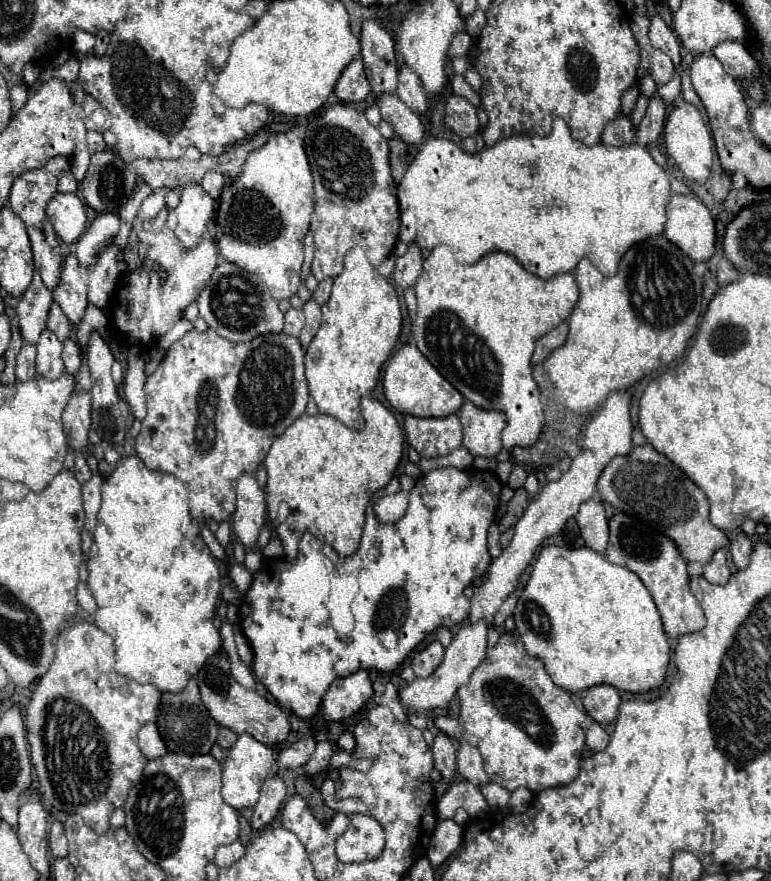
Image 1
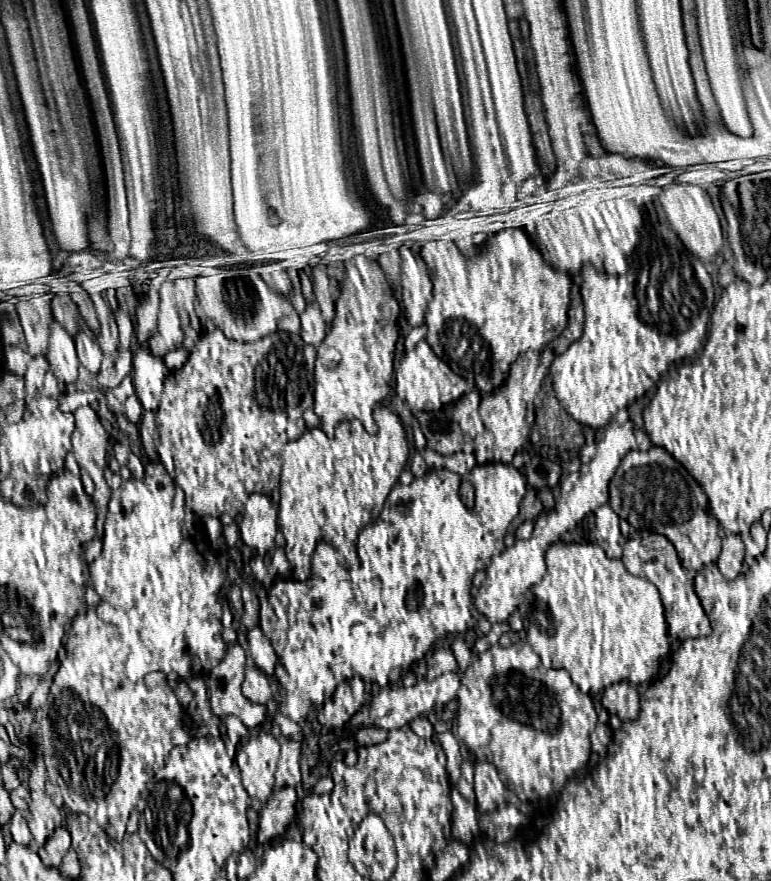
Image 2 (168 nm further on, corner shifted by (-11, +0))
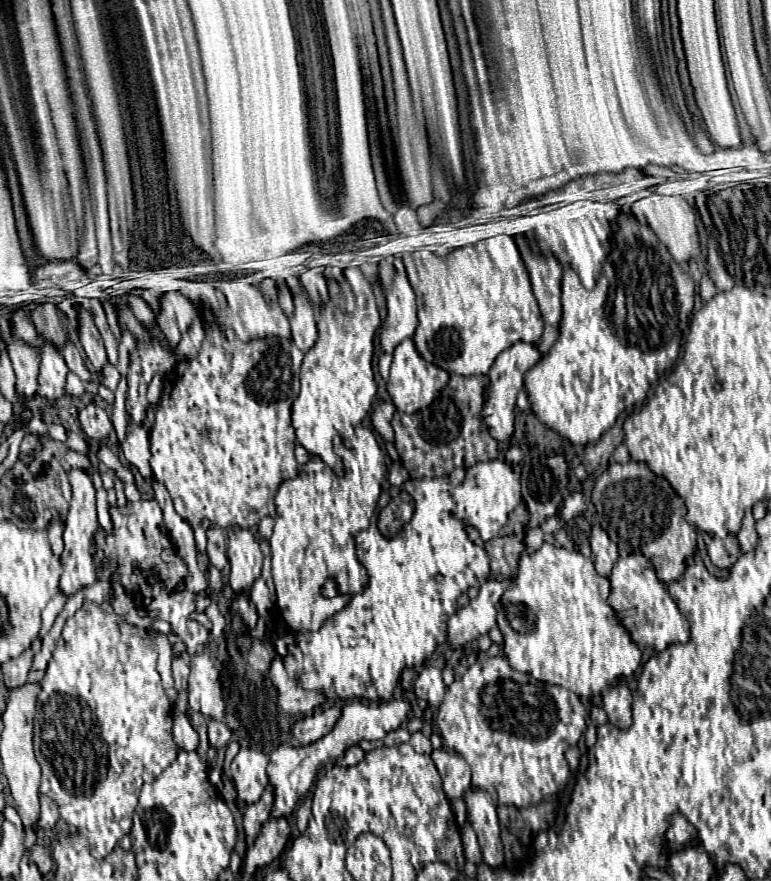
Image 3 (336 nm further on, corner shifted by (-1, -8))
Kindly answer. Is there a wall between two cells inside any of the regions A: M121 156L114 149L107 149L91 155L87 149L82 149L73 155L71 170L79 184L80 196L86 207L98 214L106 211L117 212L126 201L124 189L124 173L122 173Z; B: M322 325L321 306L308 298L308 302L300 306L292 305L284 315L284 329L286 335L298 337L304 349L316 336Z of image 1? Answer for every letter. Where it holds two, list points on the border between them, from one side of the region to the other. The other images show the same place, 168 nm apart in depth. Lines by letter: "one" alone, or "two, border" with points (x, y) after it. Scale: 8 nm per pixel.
A: two, border (91, 155), (86, 173), (80, 184)
B: two, border (300, 306), (304, 315), (304, 323), (298, 333), (298, 337)

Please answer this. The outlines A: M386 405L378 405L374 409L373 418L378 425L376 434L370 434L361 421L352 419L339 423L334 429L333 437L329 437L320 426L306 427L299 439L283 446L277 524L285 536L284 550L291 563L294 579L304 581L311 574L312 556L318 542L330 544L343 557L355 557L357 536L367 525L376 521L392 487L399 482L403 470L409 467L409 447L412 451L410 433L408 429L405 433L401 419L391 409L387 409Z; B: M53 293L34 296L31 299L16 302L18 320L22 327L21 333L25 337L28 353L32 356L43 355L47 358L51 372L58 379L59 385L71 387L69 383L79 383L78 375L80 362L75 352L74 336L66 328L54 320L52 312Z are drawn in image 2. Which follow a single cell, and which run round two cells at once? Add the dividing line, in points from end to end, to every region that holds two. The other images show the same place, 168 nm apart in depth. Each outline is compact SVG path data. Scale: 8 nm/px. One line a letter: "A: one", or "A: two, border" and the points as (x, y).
A: one
B: two, border (53, 319), (49, 325), (45, 355)

